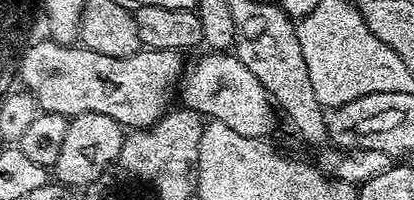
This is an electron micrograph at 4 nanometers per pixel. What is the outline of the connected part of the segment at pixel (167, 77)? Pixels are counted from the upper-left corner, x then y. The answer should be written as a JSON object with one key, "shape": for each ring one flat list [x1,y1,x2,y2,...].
{"shape":[[44,38,35,44,23,56,23,65,18,66,18,79,23,79,22,87,31,93,31,97,39,103,45,112,56,112,68,118,80,116,83,112,105,114,123,125,124,129,134,130,153,126,169,111,167,103,171,100,171,91,175,83,180,83,185,72,184,57,173,50,157,50,147,48,140,50,129,58,109,58,105,54,97,54,82,46,57,44,50,38]]}

